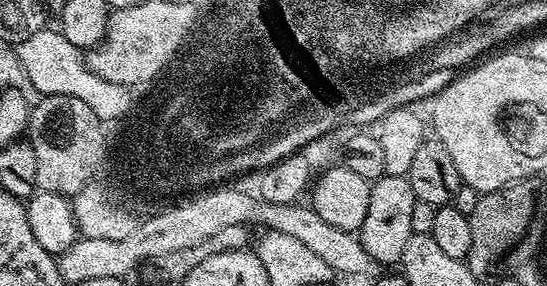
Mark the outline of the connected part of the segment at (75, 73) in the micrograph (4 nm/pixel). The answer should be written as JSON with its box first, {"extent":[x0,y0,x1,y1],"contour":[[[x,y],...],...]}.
{"extent":[16,27,131,123],"contour":[[[43,27],[30,37],[23,37],[16,45],[16,61],[21,72],[26,72],[32,88],[38,95],[59,93],[60,95],[72,95],[88,103],[92,111],[103,123],[111,123],[117,117],[122,117],[130,109],[131,90],[120,83],[108,82],[93,74],[86,65],[83,50],[77,49],[57,28]]]}

